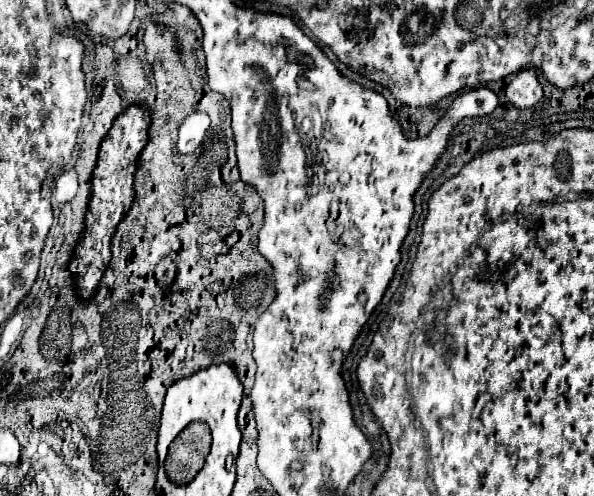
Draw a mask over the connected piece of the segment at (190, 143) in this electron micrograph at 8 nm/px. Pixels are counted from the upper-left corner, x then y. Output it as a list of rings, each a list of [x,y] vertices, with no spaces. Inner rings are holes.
[[[187,116],[179,128],[179,142],[177,142],[179,152],[181,154],[193,154],[207,138],[207,128],[209,128],[207,116],[199,116],[199,130],[189,130],[189,116]]]

